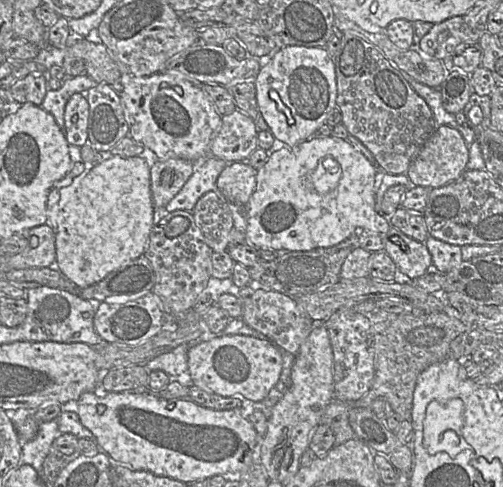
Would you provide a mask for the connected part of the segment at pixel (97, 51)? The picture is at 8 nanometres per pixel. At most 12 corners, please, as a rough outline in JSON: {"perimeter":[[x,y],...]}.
{"perimeter":[[97,29],[65,49],[81,58],[85,74],[112,85],[122,73]]}

